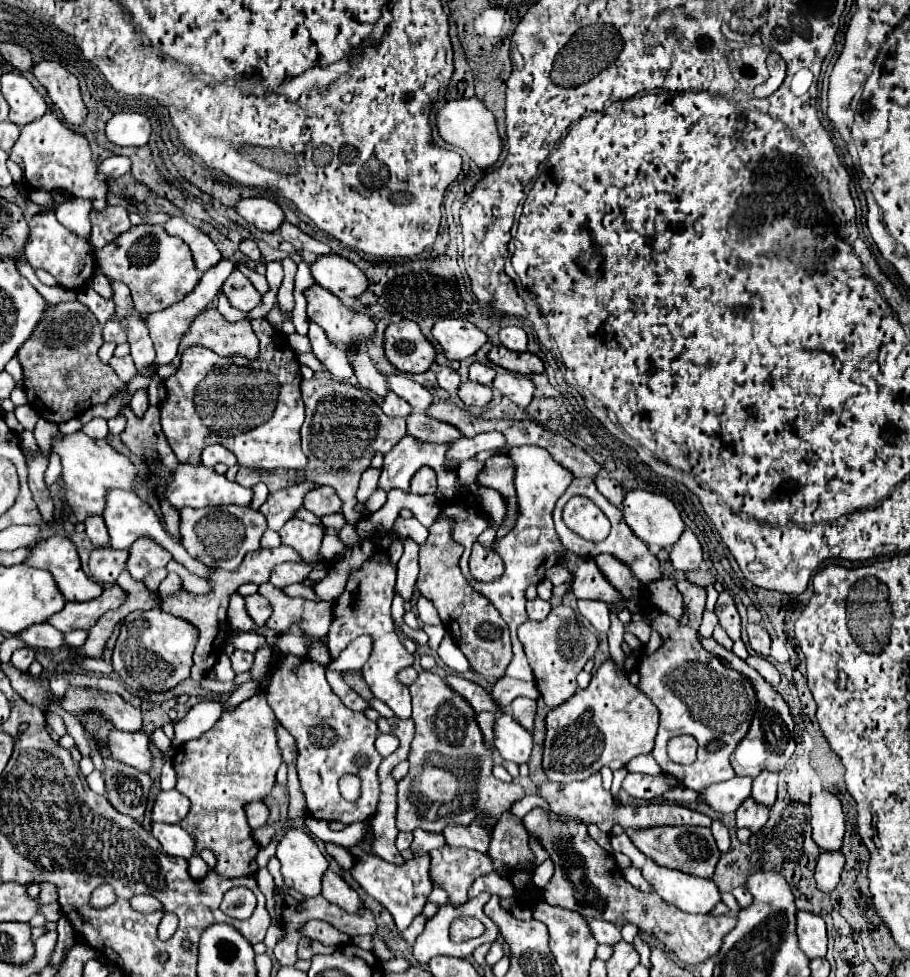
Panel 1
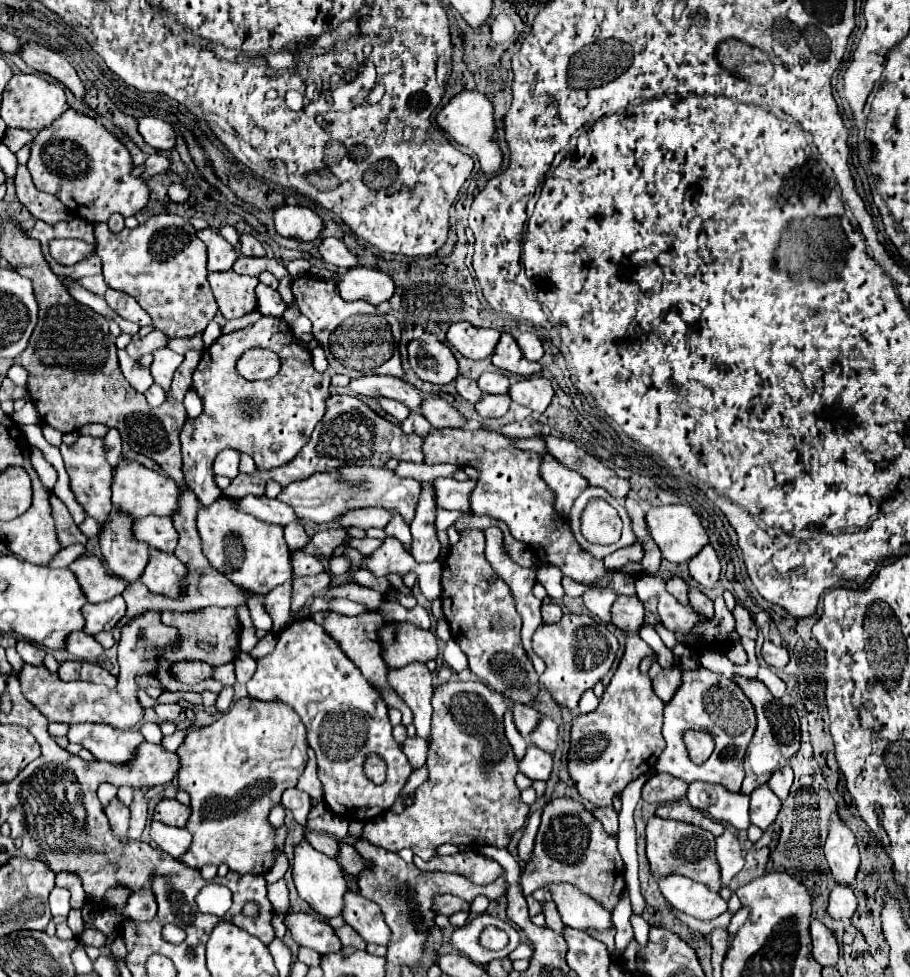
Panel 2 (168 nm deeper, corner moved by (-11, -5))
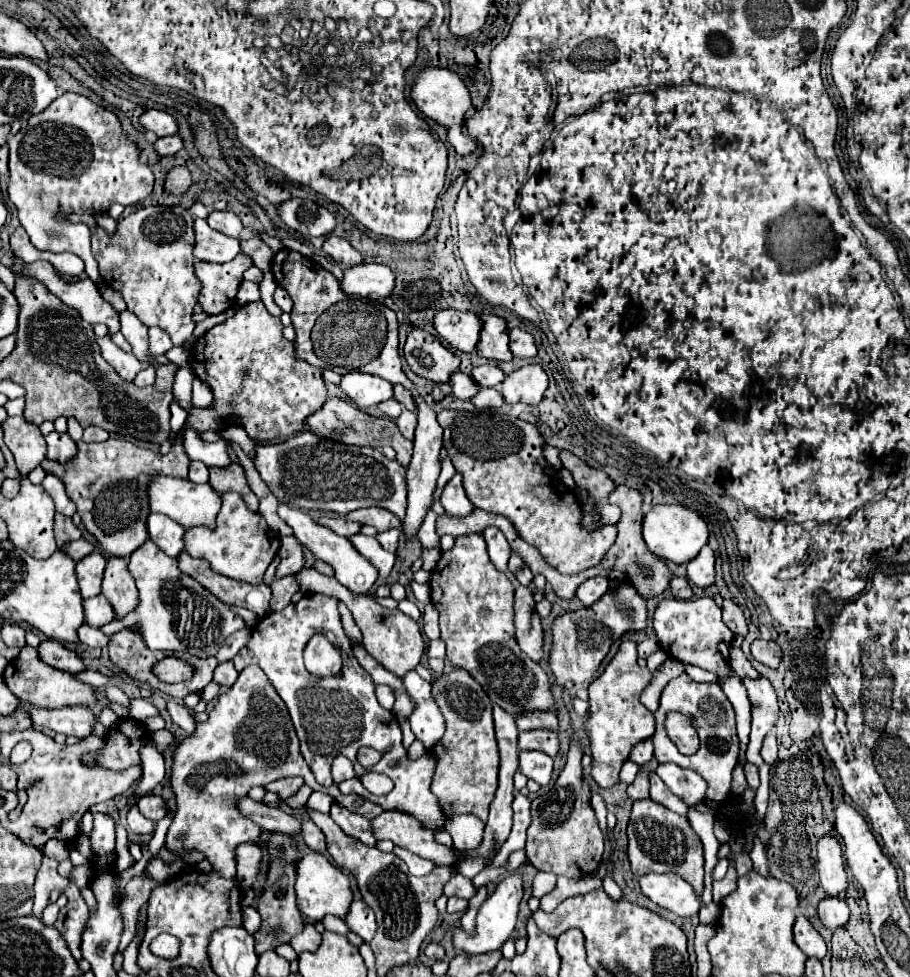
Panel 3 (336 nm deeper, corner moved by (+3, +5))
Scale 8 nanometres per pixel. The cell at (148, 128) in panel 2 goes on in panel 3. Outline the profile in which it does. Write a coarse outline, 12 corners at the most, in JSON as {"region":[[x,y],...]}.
{"region":[[146,109],[140,115],[144,131],[156,137],[174,135],[176,119],[166,111]]}

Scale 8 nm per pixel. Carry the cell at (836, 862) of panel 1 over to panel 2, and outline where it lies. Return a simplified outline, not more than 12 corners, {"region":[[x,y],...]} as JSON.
{"region":[[836,885],[828,915],[850,921],[858,907],[854,889]]}

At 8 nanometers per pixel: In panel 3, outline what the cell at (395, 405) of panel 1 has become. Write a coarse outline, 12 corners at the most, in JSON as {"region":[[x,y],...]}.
{"region":[[404,409],[396,419],[404,437],[412,439],[416,413]]}

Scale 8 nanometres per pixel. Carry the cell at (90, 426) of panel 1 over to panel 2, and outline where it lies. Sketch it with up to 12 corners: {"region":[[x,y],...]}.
{"region":[[102,439],[60,445],[72,491],[104,523],[112,467]]}

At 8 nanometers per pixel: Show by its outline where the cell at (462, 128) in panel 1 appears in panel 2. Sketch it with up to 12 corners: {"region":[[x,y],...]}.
{"region":[[460,91],[436,115],[484,173],[498,173],[492,103]]}

